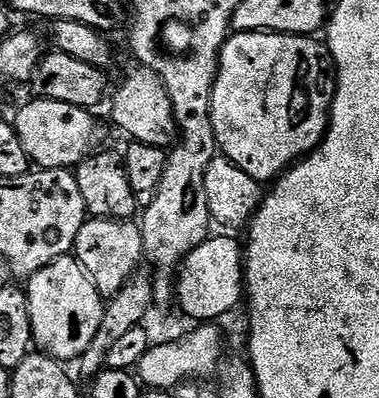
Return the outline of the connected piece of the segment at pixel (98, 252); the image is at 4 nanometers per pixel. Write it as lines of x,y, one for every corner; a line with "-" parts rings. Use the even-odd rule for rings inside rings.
91,218
76,232
76,240
72,251
84,272
92,280
103,299
115,298
129,283
143,265
144,240
142,227
137,221
121,218

